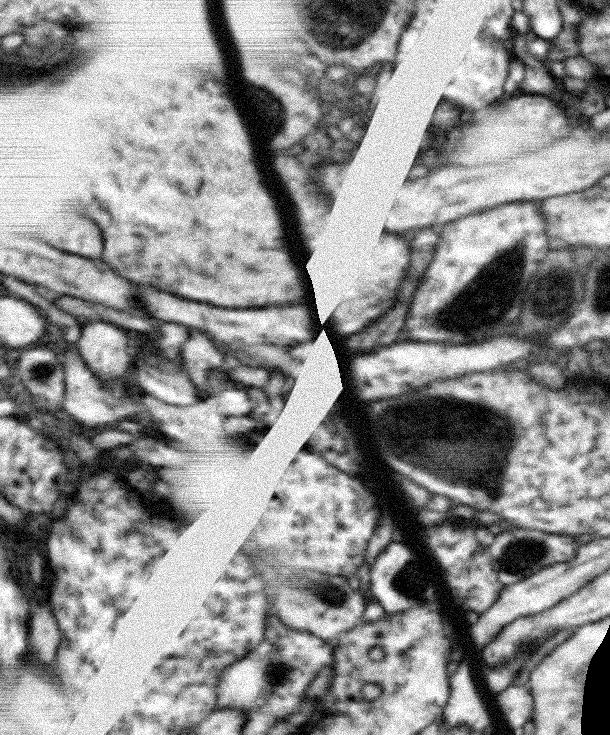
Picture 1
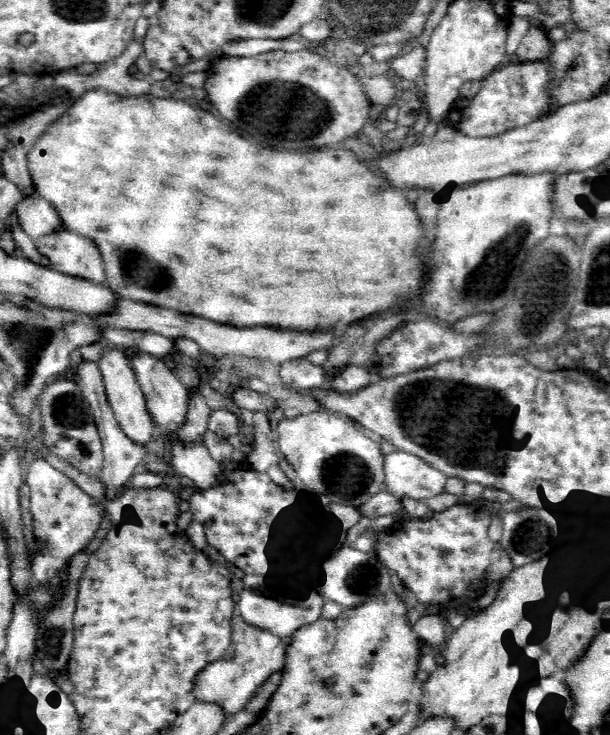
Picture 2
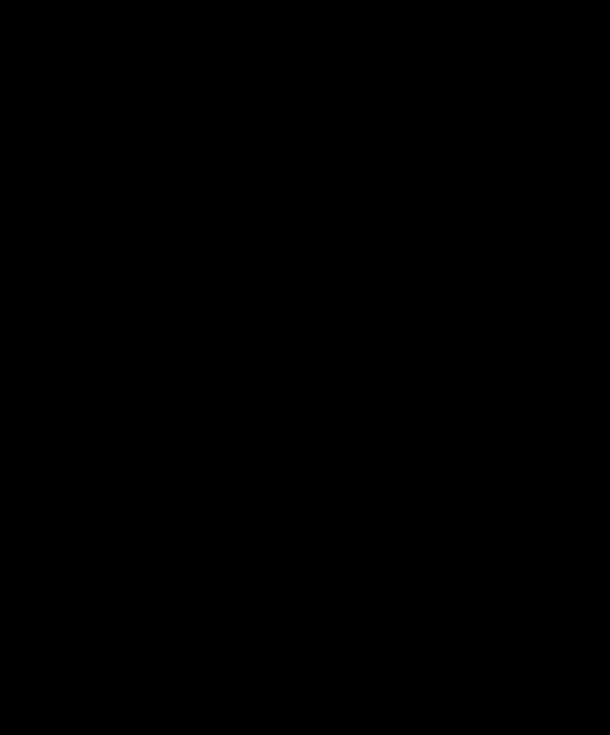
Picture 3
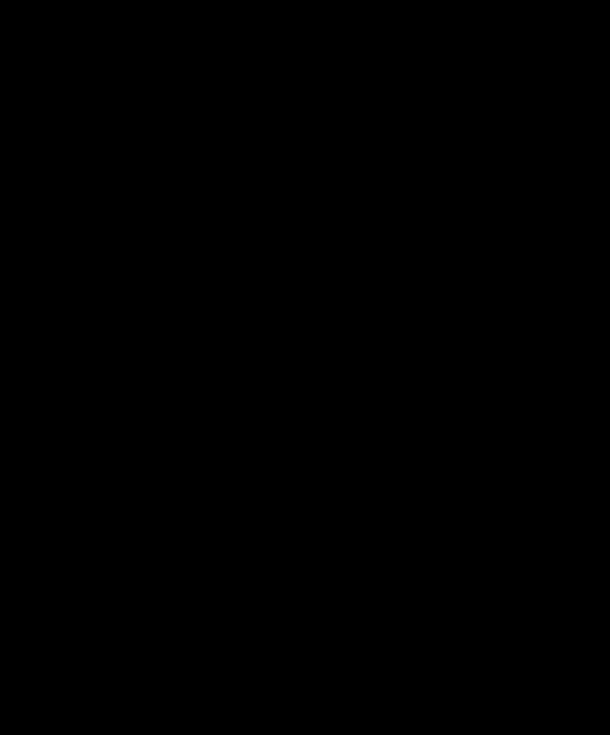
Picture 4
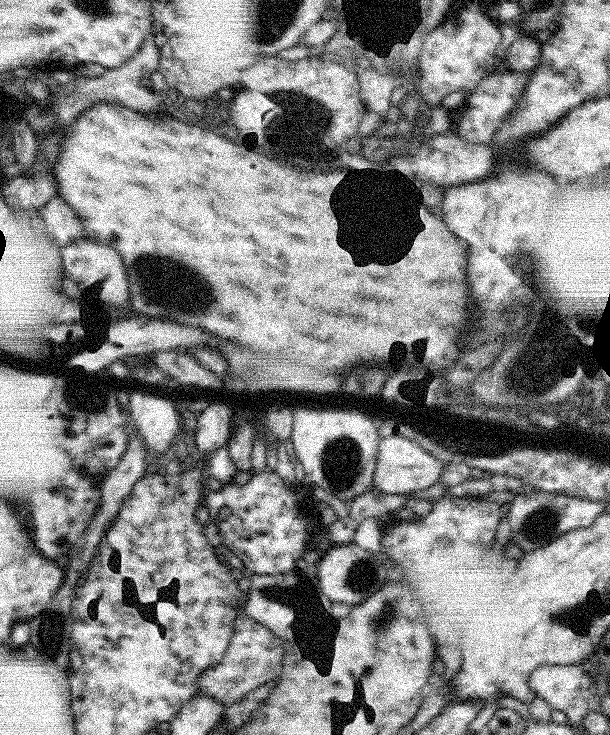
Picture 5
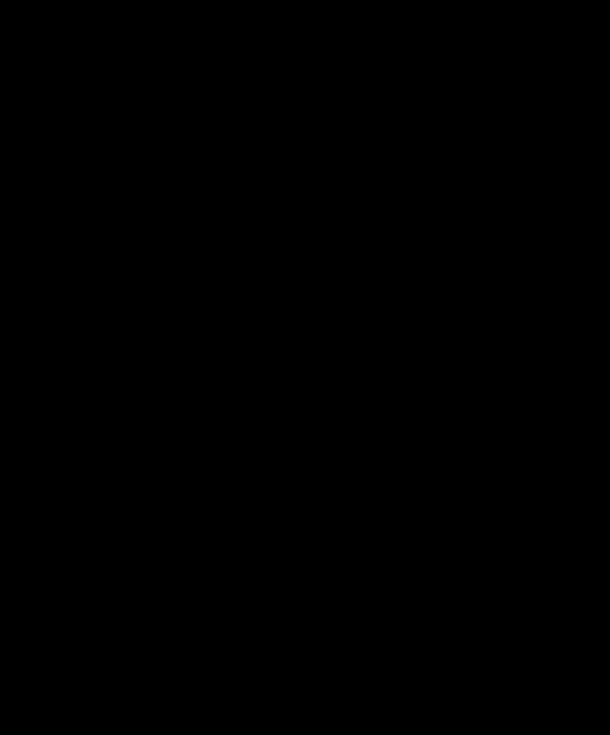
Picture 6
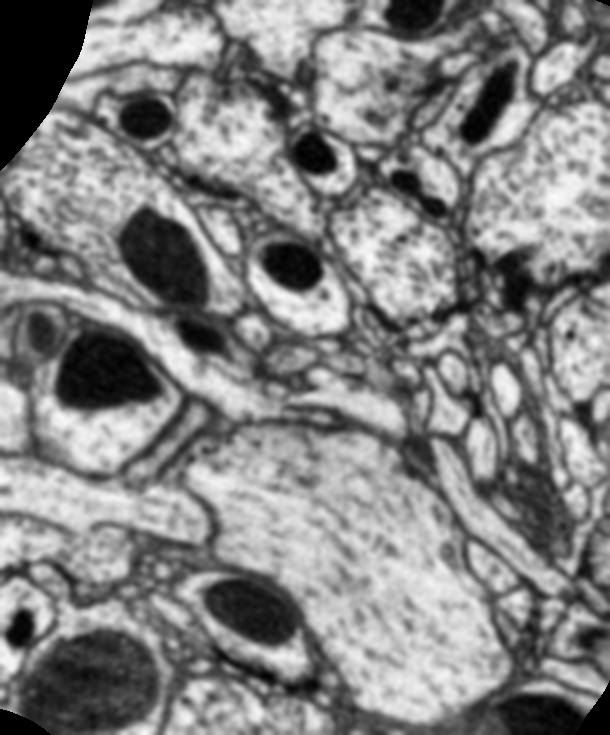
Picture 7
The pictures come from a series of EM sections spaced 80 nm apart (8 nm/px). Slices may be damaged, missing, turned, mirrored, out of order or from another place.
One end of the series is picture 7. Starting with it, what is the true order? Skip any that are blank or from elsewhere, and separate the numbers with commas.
7, 1, 2, 5

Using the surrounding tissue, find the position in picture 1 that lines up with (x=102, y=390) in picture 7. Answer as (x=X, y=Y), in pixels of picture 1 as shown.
(x=478, y=287)

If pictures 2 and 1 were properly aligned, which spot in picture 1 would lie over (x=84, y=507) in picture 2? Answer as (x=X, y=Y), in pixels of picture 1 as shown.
(x=42, y=462)

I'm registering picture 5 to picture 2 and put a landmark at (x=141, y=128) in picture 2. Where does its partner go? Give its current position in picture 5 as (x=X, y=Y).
(x=161, y=141)

